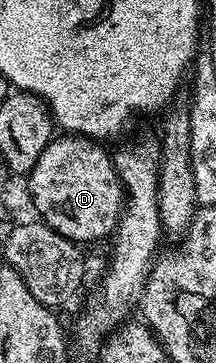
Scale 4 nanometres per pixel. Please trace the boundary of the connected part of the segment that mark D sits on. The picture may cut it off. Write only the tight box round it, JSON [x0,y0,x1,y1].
[26,134,124,246]

